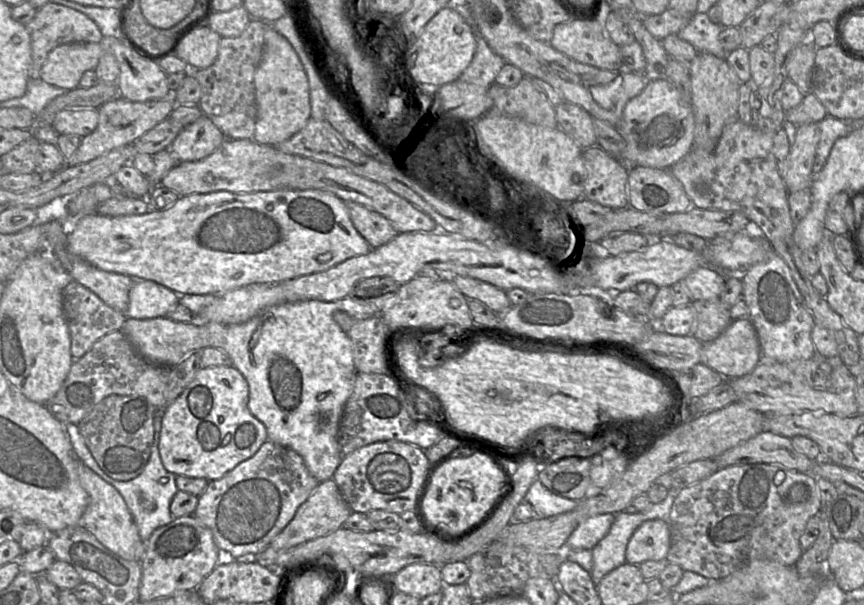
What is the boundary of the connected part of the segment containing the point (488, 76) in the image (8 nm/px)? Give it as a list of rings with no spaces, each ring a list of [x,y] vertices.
[[[476,32],[474,57],[459,79],[482,87],[490,87],[495,83],[495,79],[505,63],[505,60],[489,47],[481,34]]]

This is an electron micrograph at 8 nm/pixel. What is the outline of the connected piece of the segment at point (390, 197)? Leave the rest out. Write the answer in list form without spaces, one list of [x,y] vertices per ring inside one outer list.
[[[226,139],[210,156],[200,161],[177,163],[161,180],[160,186],[174,191],[179,197],[217,191],[252,193],[277,189],[316,189],[333,193],[346,203],[358,203],[378,212],[398,233],[443,232],[430,216],[380,183],[346,168],[285,154],[273,146],[260,145],[253,140]]]

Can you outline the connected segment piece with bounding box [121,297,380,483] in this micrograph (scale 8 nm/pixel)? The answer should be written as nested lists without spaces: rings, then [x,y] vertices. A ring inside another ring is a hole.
[[[349,297],[334,302],[308,300],[267,308],[240,324],[209,322],[194,325],[169,318],[127,318],[122,332],[137,353],[146,361],[161,367],[173,367],[194,352],[213,347],[229,355],[249,385],[249,410],[266,427],[268,440],[297,452],[310,474],[319,482],[332,479],[342,461],[339,445],[339,426],[345,404],[350,397],[357,376],[348,336],[333,319],[336,311],[344,311],[353,318],[365,320],[376,314],[376,308],[361,304]]]

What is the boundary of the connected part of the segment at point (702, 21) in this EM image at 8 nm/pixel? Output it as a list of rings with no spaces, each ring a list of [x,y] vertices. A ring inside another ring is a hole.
[[[696,12],[688,23],[677,33],[678,37],[690,43],[698,53],[709,53],[725,59],[728,52],[724,50],[719,35],[722,27],[713,23],[707,13]]]

